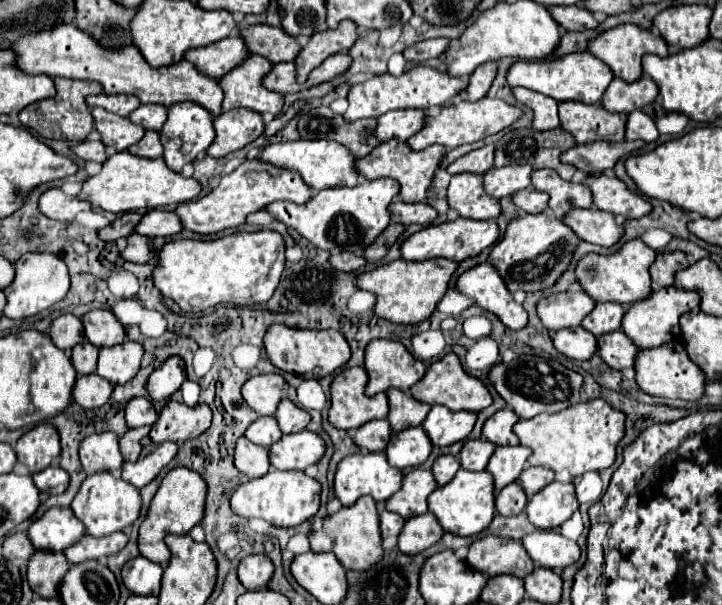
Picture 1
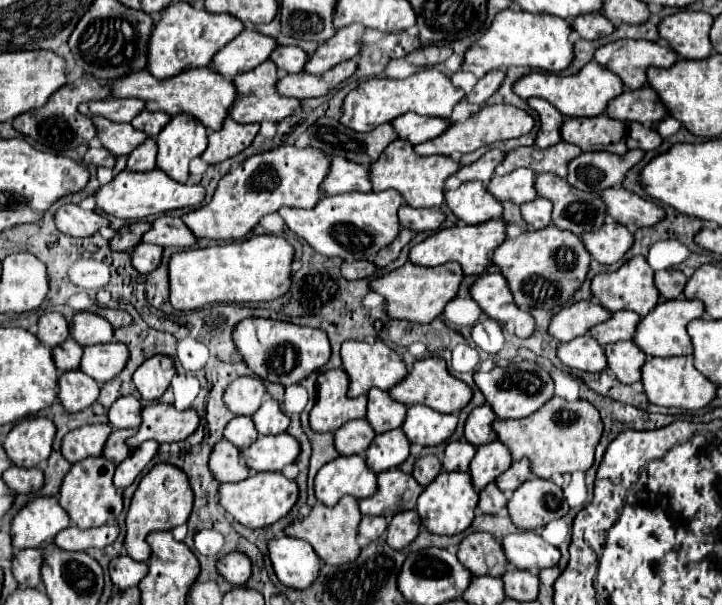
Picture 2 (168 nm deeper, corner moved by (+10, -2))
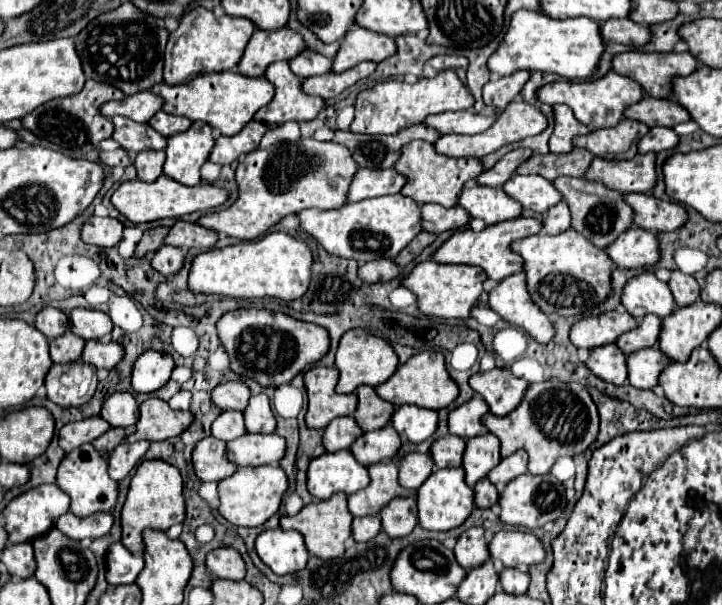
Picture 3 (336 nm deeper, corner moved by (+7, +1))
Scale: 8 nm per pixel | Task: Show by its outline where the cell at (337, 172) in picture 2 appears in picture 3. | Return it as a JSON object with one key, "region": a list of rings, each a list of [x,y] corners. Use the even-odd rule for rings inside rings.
{"region":[[[361,168],[349,190],[349,202],[359,202],[365,198],[377,198],[385,194],[397,194],[405,186],[405,176],[397,170],[365,170]]]}

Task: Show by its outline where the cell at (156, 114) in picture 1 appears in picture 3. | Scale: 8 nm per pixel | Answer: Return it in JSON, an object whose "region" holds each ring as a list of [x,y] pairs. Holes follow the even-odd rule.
{"region":[[[163,110],[149,120],[149,126],[153,126],[159,134],[163,134],[167,138],[173,136],[173,134],[179,134],[179,132],[189,130],[191,124],[193,122],[189,118],[185,118],[185,116],[173,116],[173,114],[167,114]]]}

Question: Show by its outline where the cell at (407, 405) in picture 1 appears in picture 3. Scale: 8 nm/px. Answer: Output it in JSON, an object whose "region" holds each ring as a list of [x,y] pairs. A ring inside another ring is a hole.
{"region":[[[359,386],[357,398],[359,398],[357,410],[353,418],[363,432],[371,432],[389,424],[395,412],[395,406],[391,402],[385,402],[383,398],[379,398],[371,386]]]}

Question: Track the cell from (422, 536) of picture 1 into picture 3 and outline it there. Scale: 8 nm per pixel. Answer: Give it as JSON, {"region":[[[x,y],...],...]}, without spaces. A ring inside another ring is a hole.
{"region":[[[393,498],[393,502],[387,502],[387,506],[379,514],[383,530],[391,538],[401,538],[411,534],[411,530],[417,524],[417,504],[415,498]]]}

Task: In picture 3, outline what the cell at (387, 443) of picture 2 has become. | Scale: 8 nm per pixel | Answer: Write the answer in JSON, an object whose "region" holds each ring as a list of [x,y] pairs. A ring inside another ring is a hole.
{"region":[[[391,426],[365,432],[361,434],[353,444],[351,444],[351,454],[355,460],[359,460],[363,466],[381,462],[381,460],[391,460],[401,446],[401,438]]]}

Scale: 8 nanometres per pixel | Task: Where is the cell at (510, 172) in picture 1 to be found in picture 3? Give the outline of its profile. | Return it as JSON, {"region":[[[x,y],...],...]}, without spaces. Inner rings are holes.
{"region":[[[515,176],[503,186],[505,194],[515,198],[523,208],[533,212],[547,212],[551,206],[563,200],[563,196],[555,190],[553,182],[547,182],[541,176]]]}

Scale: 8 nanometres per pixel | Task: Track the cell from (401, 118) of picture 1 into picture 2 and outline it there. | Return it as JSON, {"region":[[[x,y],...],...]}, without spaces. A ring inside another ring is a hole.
{"region":[[[404,113],[402,117],[398,117],[398,121],[392,121],[390,125],[394,127],[400,139],[406,139],[412,145],[416,145],[438,137],[450,125],[450,121],[440,117],[422,117],[414,113]]]}

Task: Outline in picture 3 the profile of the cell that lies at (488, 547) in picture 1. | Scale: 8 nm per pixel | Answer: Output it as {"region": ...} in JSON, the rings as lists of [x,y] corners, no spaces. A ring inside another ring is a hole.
{"region":[[[469,528],[457,538],[457,562],[465,568],[477,568],[489,560],[487,540],[483,528]]]}

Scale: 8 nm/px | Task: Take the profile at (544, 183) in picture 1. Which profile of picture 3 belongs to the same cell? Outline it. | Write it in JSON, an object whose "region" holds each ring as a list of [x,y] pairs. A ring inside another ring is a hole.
{"region":[[[561,176],[553,184],[563,194],[565,202],[571,208],[571,216],[573,216],[571,228],[581,232],[595,246],[605,250],[619,238],[619,234],[629,230],[629,224],[633,224],[633,208],[623,200],[621,192],[607,190],[601,182],[589,182],[585,178]]]}

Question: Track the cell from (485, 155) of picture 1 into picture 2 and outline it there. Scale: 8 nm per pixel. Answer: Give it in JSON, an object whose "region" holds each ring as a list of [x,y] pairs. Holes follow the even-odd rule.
{"region":[[[490,149],[488,153],[484,153],[478,161],[474,161],[472,165],[466,165],[466,167],[460,167],[454,175],[460,179],[460,181],[482,181],[482,183],[488,183],[494,175],[494,167],[502,161],[504,157],[504,151],[500,149]]]}

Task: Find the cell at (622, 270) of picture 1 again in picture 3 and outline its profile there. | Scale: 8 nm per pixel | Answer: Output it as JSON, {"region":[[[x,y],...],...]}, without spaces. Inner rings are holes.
{"region":[[[643,272],[627,282],[623,290],[623,306],[639,322],[643,314],[655,314],[665,318],[673,314],[675,300],[667,284],[655,278],[653,272]]]}

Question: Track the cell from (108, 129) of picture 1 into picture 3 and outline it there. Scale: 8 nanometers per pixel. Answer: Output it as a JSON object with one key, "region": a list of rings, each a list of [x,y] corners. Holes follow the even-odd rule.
{"region":[[[113,116],[115,124],[113,138],[131,154],[139,154],[143,150],[163,150],[167,146],[167,138],[157,134],[149,124],[133,122],[125,116]]]}

